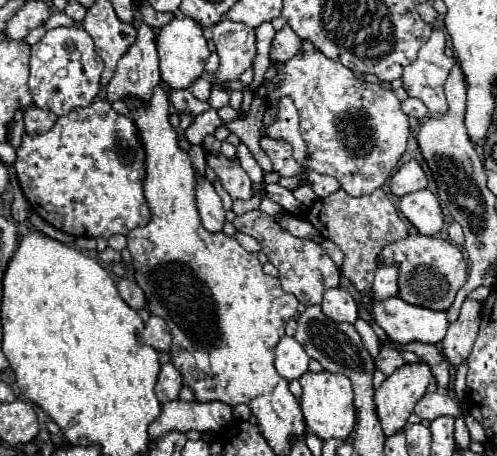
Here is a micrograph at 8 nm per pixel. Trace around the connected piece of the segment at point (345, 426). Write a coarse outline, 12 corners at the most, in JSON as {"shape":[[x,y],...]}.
{"shape":[[307,371],[301,411],[319,439],[355,429],[345,375]]}

